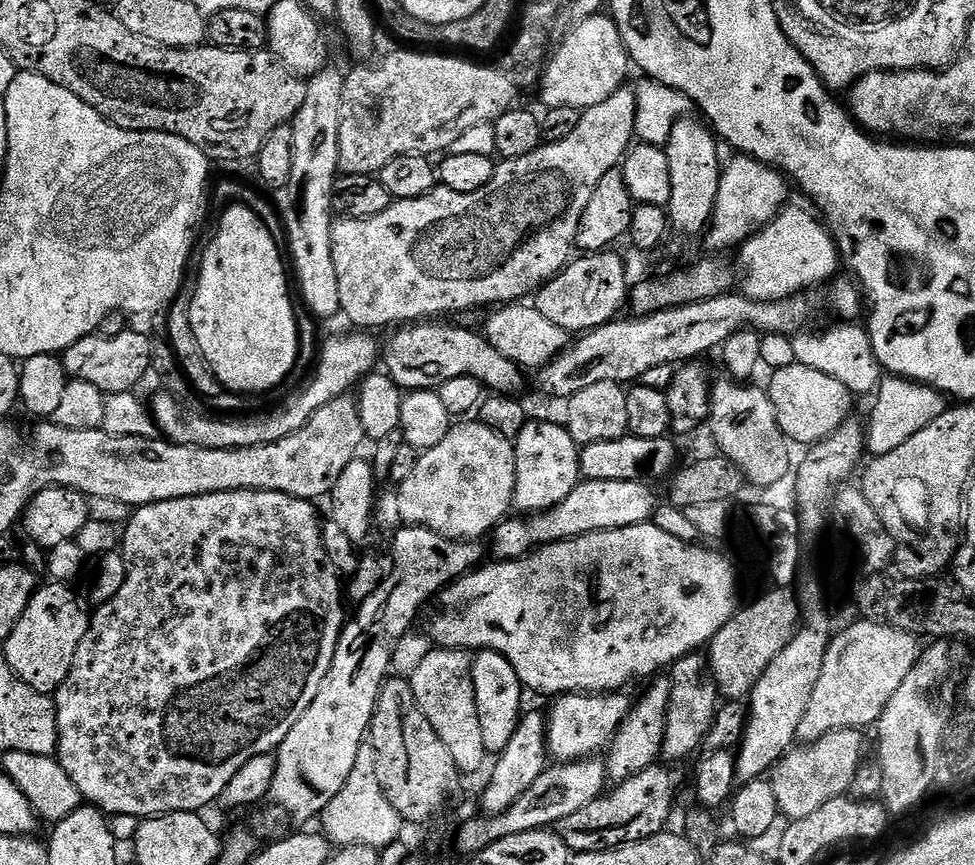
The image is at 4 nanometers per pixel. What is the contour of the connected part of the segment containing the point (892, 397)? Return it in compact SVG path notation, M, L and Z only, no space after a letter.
M889 375L881 379L875 389L876 401L872 404L872 413L866 420L866 448L873 457L886 455L890 450L906 442L911 435L922 430L929 421L942 415L946 407L945 399L926 384L918 384L915 380L906 380Z

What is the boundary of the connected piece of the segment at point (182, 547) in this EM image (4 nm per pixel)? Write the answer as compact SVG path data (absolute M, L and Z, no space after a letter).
M247 488L246 490L226 490L225 492L211 492L210 494L163 500L153 504L141 504L133 511L136 513L129 518L128 525L123 525L122 528L122 555L124 557L124 581L122 586L118 590L118 594L114 594L114 598L110 598L105 604L99 605L95 609L96 613L94 611L91 613L88 629L78 646L78 654L74 654L70 674L66 678L66 682L62 682L62 686L54 693L56 721L60 731L58 759L61 766L66 770L66 774L70 774L74 786L78 786L81 797L89 805L99 808L109 817L118 814L130 814L131 816L147 818L150 816L165 816L167 812L200 812L204 810L207 804L215 805L219 801L222 790L226 790L226 782L230 782L230 778L234 778L234 774L238 774L238 770L242 770L242 766L246 766L246 762L250 762L250 758L258 758L258 754L275 753L277 751L280 743L286 738L286 734L290 733L294 724L302 718L302 714L314 701L322 678L326 677L326 672L330 670L331 660L334 658L335 648L338 646L340 631L346 623L346 613L344 614L344 608L340 605L339 600L341 577L338 575L336 567L332 565L331 560L328 559L328 552L324 548L322 519L320 520L319 514L316 513L316 507L317 505L311 500L303 500L285 492Z

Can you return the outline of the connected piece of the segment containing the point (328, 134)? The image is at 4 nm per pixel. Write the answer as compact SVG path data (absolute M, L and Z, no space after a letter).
M325 66L307 81L306 98L291 121L294 134L293 165L285 185L284 224L298 274L298 282L307 306L322 320L341 311L337 270L334 269L332 225L334 223L333 186L338 179L340 151L340 111L344 108L343 71Z

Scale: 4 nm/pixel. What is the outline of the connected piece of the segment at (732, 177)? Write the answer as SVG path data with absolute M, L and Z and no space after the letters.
M733 155L733 160L723 165L716 202L712 207L710 219L709 244L714 248L724 248L743 243L754 230L765 227L780 211L784 200L784 184L786 177L783 172L770 164L764 164L752 156Z

